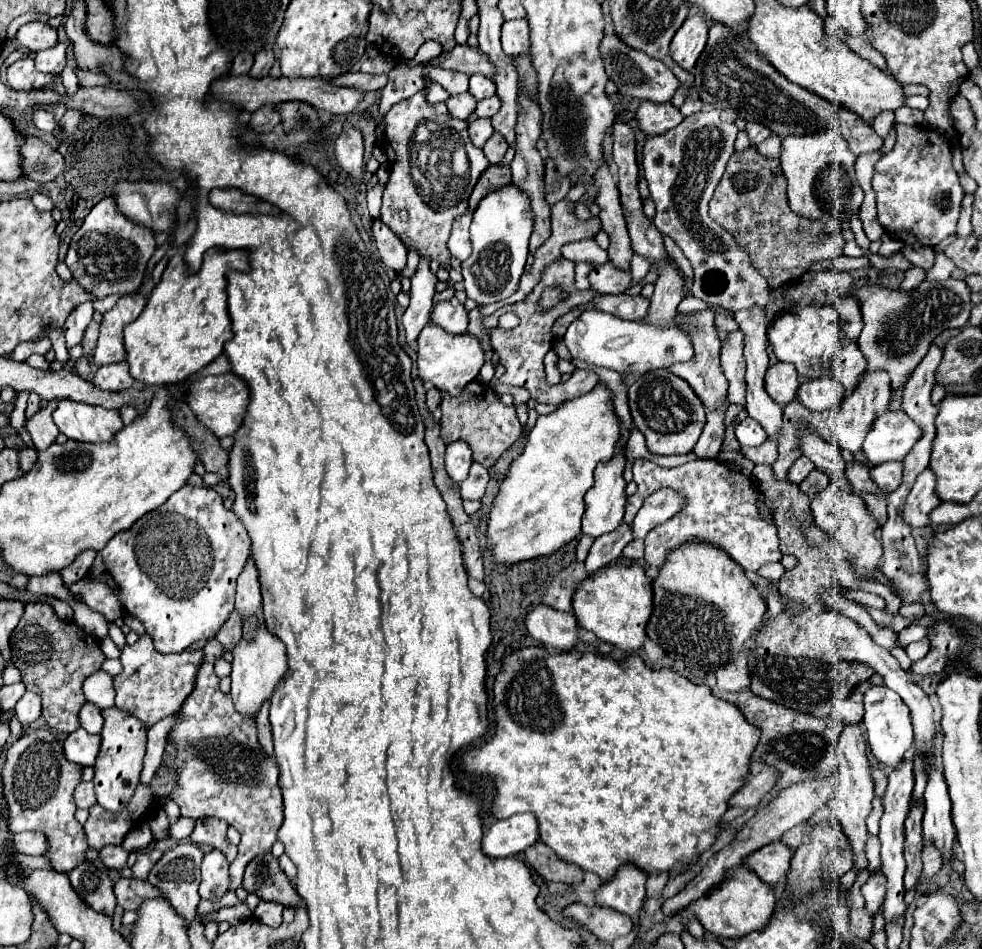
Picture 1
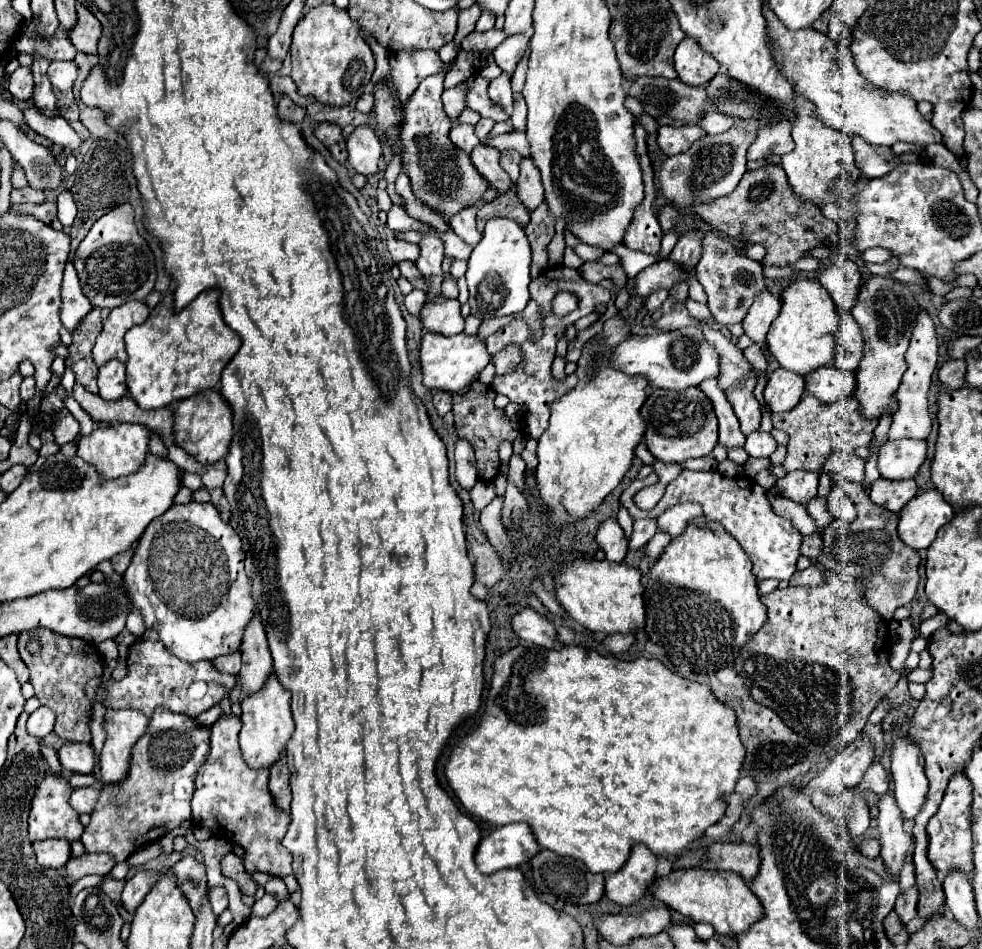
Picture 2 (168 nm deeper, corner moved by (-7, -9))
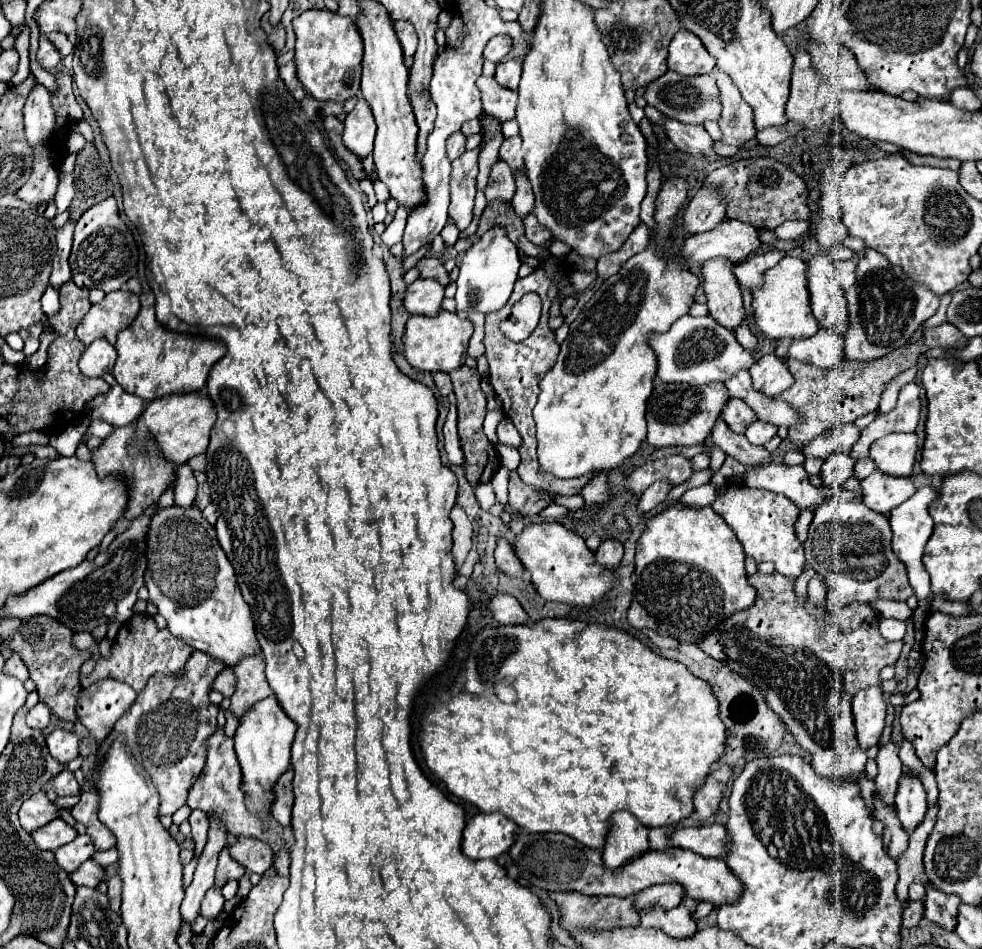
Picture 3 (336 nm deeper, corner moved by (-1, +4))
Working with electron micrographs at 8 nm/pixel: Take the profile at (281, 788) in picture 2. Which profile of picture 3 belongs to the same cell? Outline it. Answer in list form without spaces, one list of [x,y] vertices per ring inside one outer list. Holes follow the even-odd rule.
[[[292,767],[276,781],[276,785],[272,785],[272,815],[274,819],[284,827],[290,829],[290,811],[292,811],[292,803],[294,803],[294,795],[292,795]]]

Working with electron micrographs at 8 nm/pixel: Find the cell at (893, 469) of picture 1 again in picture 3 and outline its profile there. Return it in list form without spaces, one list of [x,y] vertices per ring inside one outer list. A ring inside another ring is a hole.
[[[874,469],[874,473],[860,481],[860,491],[866,507],[876,513],[888,515],[896,505],[912,497],[916,489],[910,477],[892,477]]]

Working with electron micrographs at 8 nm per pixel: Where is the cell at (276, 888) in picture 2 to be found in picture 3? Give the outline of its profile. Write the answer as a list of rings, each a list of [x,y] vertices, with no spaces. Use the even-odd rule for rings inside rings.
[[[240,837],[238,843],[230,849],[230,855],[240,865],[244,865],[246,871],[258,873],[258,875],[262,875],[274,863],[272,849],[266,843],[262,843],[258,839],[250,839],[250,837]]]

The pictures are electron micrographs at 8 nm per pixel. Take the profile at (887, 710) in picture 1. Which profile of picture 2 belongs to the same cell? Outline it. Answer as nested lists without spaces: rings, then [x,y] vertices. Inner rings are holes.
[[[908,736],[894,740],[892,746],[894,796],[902,816],[914,820],[928,796],[928,778],[922,768],[922,754]]]

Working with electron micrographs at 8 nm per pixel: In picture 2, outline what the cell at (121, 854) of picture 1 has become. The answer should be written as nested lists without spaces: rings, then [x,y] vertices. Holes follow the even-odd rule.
[[[84,852],[82,856],[72,856],[66,866],[64,866],[64,874],[66,878],[72,882],[80,880],[82,876],[88,876],[88,874],[108,874],[110,870],[114,868],[114,860],[110,860],[110,856],[106,854],[88,854]]]

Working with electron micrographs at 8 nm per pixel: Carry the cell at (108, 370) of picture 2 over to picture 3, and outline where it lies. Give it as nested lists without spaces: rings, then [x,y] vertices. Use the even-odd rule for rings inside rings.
[[[96,339],[80,357],[80,371],[84,371],[86,377],[102,377],[104,373],[112,373],[114,361],[116,349],[106,339]]]

